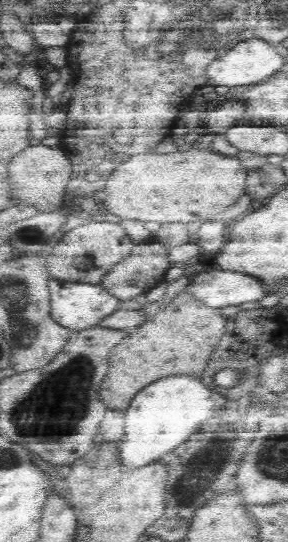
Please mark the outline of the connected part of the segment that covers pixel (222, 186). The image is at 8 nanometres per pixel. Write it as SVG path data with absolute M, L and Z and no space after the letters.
M165 136L161 144L157 144L155 154L139 153L139 156L127 157L107 176L107 182L99 188L103 198L99 212L92 214L85 210L75 209L67 215L67 224L59 230L59 235L91 222L117 222L123 226L123 220L140 220L151 234L165 230L169 224L185 224L189 232L189 242L196 244L197 232L203 218L223 208L231 206L246 188L248 170L244 169L237 158L219 156L203 150L185 150L177 152L177 144L173 142L177 136Z

